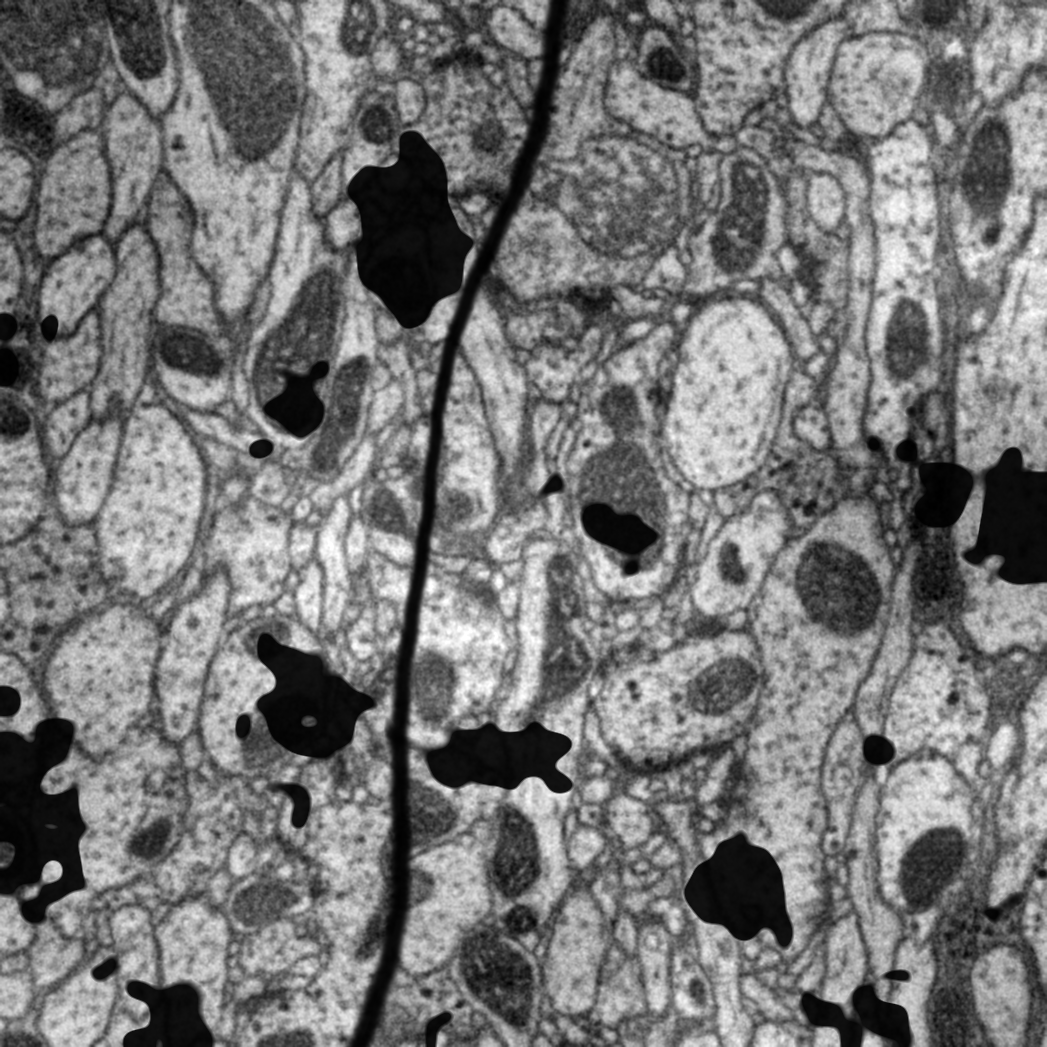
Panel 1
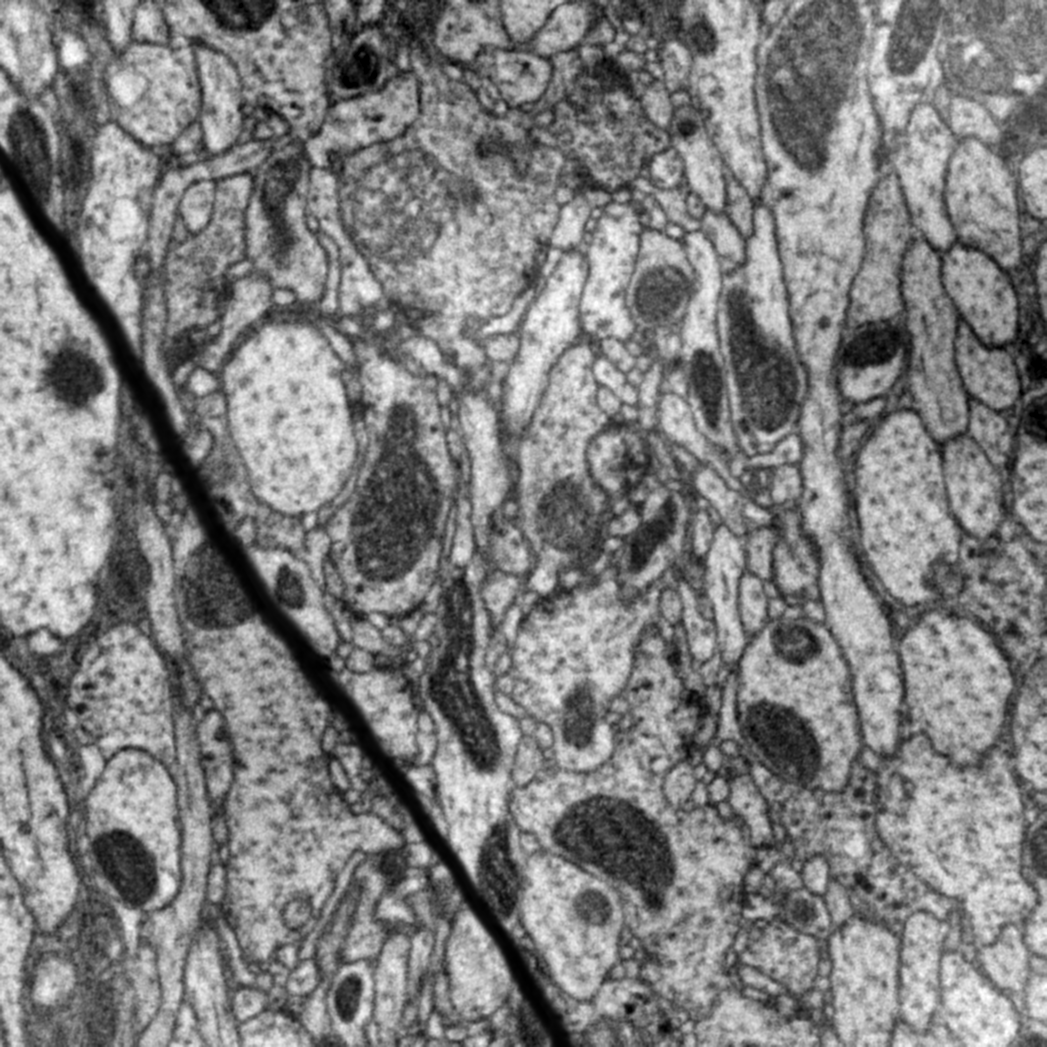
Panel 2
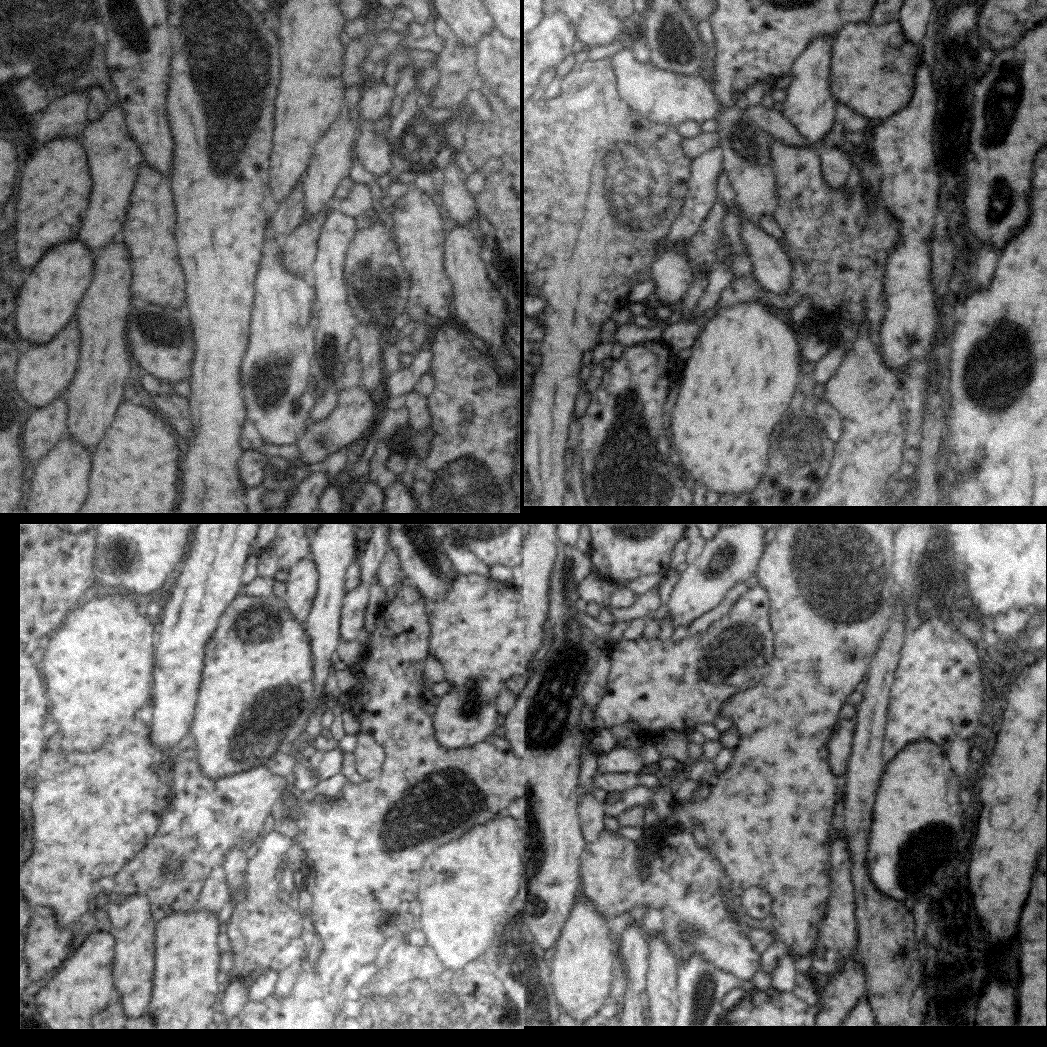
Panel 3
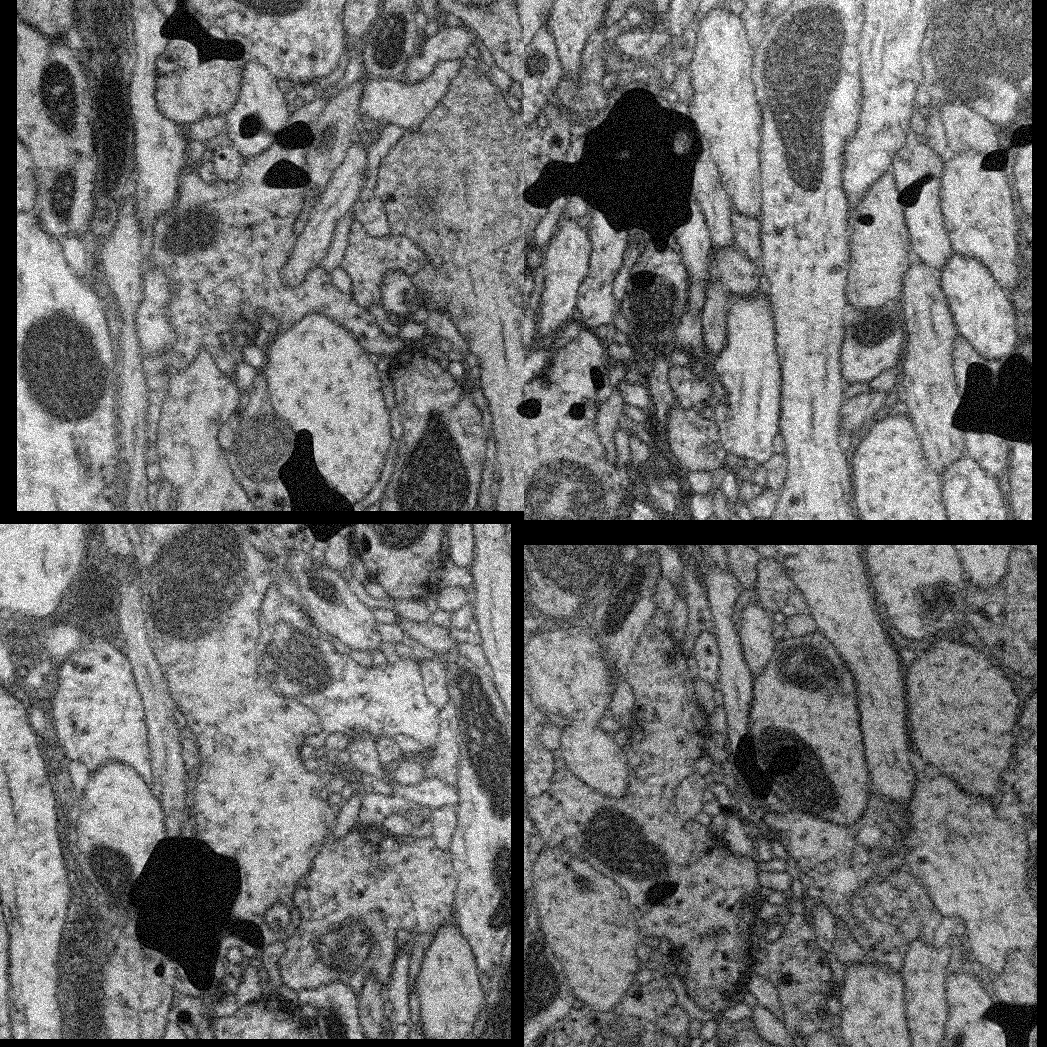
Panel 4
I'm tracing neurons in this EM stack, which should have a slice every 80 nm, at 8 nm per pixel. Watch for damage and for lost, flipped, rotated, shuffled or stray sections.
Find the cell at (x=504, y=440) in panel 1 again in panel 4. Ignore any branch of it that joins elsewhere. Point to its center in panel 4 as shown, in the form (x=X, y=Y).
(x=566, y=258)

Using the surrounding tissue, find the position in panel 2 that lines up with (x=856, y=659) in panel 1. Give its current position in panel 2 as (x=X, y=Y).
(x=206, y=647)

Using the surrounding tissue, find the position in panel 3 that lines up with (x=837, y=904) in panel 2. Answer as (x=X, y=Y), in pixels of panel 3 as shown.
(x=218, y=879)

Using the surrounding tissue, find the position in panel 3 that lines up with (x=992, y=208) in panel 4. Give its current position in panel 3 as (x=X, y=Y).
(x=34, y=201)

